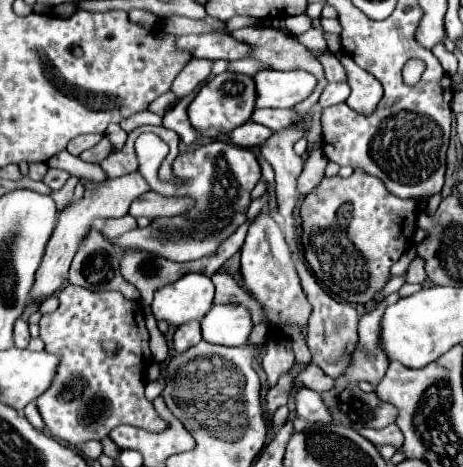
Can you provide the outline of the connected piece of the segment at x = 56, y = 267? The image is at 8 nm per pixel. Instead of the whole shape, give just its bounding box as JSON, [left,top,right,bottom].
[32,172,150,301]

